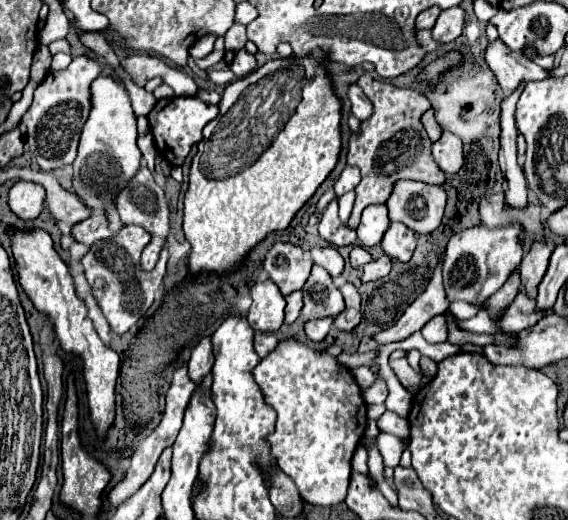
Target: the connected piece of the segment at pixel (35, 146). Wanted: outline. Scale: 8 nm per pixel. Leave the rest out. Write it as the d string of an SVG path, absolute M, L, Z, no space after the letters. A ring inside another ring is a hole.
M76 56L66 70L48 72L42 84L34 92L34 102L28 112L22 116L20 124L26 128L26 146L28 152L36 158L40 170L52 172L66 164L72 164L76 158L76 146L82 132L82 126L90 114L90 84L98 78L98 74L112 74L116 82L122 78L114 72L110 64L102 64L88 56Z

